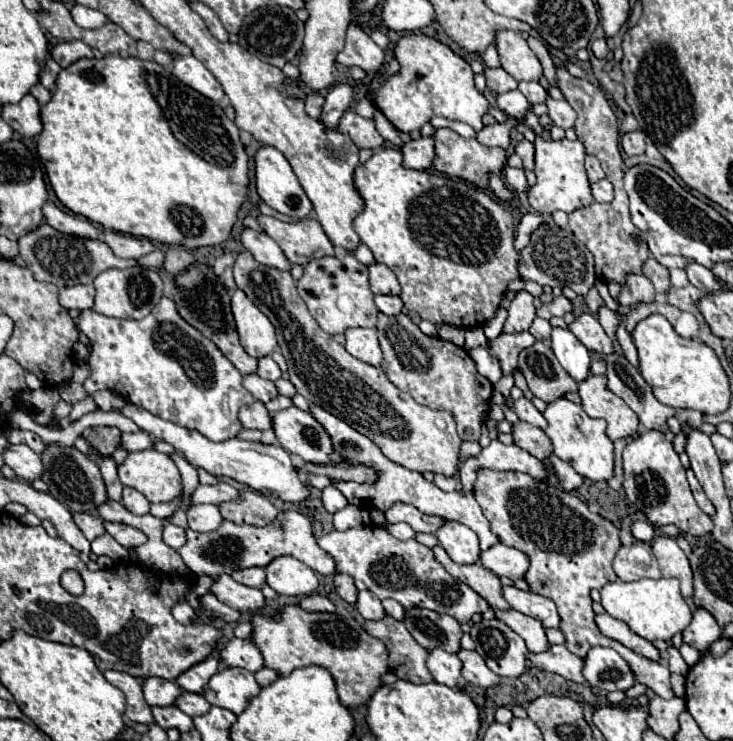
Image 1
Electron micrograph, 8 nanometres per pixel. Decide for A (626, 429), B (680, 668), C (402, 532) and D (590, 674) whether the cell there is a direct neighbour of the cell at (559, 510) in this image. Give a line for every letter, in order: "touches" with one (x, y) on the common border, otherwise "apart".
A: apart
B: touches (667, 667)
C: apart
D: touches (617, 653)

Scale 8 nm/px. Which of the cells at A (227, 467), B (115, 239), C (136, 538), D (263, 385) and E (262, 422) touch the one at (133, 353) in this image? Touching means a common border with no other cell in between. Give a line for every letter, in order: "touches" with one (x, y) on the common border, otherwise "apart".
A: touches (179, 425)
B: apart
C: apart
D: touches (247, 389)
E: touches (238, 415)

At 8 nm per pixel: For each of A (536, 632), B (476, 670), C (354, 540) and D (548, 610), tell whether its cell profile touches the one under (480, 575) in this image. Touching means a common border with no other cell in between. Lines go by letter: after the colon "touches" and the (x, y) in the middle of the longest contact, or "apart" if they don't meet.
A: touches (502, 610)
B: apart
C: touches (459, 579)
D: touches (505, 598)

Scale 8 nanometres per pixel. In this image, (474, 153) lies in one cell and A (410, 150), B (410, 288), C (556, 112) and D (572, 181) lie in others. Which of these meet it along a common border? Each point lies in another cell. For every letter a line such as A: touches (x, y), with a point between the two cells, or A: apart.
A: touches (435, 152)
B: touches (460, 178)
C: apart
D: apart

